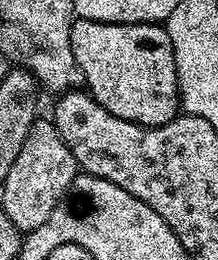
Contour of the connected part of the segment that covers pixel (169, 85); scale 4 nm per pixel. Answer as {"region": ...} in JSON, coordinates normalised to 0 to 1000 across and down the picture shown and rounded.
{"region":[[[349,73],[321,119],[321,181],[339,196],[339,227],[358,227],[358,258],[376,258],[385,323],[422,385],[486,412],[486,427],[541,458],[578,458],[619,481],[711,488],[780,473],[817,442],[830,400],[798,196],[780,135],[748,92],[528,96]]]}

